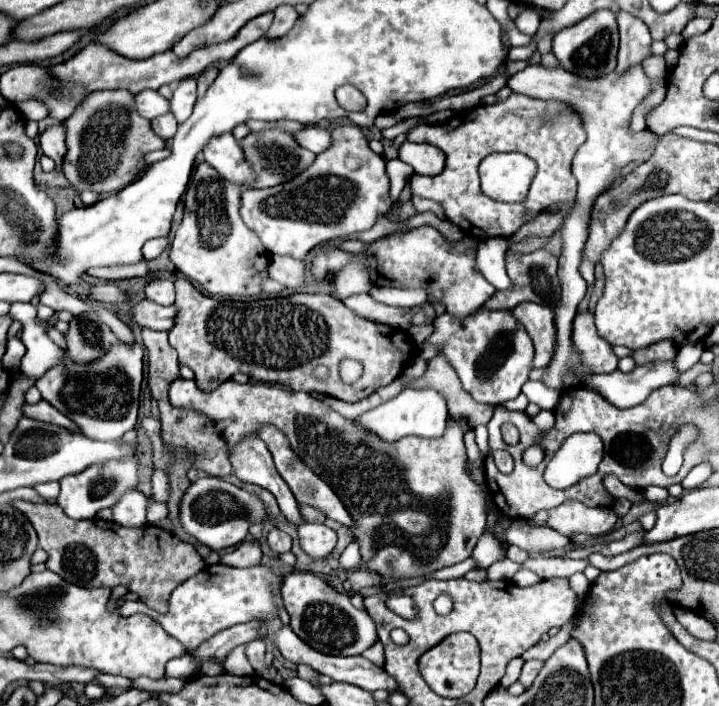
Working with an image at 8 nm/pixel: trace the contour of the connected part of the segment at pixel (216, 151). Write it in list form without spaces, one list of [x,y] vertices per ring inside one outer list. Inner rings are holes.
[[[231,133],[213,137],[205,147],[203,155],[205,155],[205,161],[213,169],[217,169],[221,177],[225,177],[227,181],[233,181],[241,189],[253,189],[255,173],[249,161],[245,161],[241,143]]]

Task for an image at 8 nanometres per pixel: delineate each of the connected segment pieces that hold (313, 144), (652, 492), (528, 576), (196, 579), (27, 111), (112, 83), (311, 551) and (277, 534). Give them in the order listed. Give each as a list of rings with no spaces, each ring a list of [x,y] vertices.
[[[315,125],[303,127],[303,129],[297,131],[293,137],[295,137],[295,141],[297,141],[301,147],[305,147],[305,149],[309,149],[309,151],[313,151],[313,153],[325,151],[325,149],[329,147],[329,143],[331,143],[329,131],[327,131],[327,129],[321,129],[321,127],[315,127]]]
[[[647,487],[647,489],[643,491],[643,495],[645,495],[649,501],[653,501],[653,503],[665,503],[665,501],[671,499],[671,495],[669,495],[669,491],[667,491],[665,487]]]
[[[521,569],[515,577],[513,577],[513,583],[515,585],[521,585],[521,587],[531,587],[535,583],[539,583],[541,577],[537,577],[533,571],[527,571],[527,569]]]
[[[213,565],[205,567],[185,583],[181,583],[169,599],[169,613],[161,615],[149,607],[145,607],[141,601],[125,601],[119,607],[121,617],[131,617],[135,613],[149,615],[153,621],[157,621],[171,637],[175,637],[187,651],[195,651],[201,643],[205,643],[215,633],[229,629],[237,623],[247,621],[269,621],[279,617],[279,605],[275,603],[275,591],[273,587],[281,587],[283,577],[273,573],[265,565],[249,567],[249,569],[237,569],[227,565]]]
[[[25,101],[25,105],[17,105],[17,111],[25,119],[33,119],[33,121],[41,121],[49,115],[45,113],[45,105],[41,105],[41,101]]]
[[[273,13],[259,15],[259,17],[251,19],[247,25],[243,25],[233,39],[229,39],[225,43],[195,49],[185,59],[175,57],[173,51],[157,53],[147,59],[127,59],[127,57],[121,57],[119,53],[113,53],[111,49],[105,49],[105,45],[91,43],[83,51],[79,51],[75,57],[71,57],[69,61],[53,65],[53,77],[61,77],[61,81],[77,81],[77,85],[85,85],[85,89],[89,89],[89,93],[101,91],[101,89],[127,89],[135,95],[135,93],[141,93],[143,89],[159,89],[161,85],[199,75],[207,67],[211,67],[211,63],[215,63],[215,61],[221,61],[221,59],[231,61],[249,43],[265,37],[271,23],[273,23]]]
[[[305,523],[299,529],[299,541],[307,555],[315,559],[323,559],[335,549],[337,533],[321,523]]]
[[[271,529],[267,535],[267,543],[269,543],[271,551],[277,555],[291,551],[291,537],[281,529]]]

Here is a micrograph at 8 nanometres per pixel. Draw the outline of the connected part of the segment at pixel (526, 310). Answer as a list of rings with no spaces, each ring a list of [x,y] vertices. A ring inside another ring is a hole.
[[[523,301],[521,305],[511,309],[513,317],[521,321],[521,325],[527,329],[527,333],[535,345],[535,359],[533,367],[547,367],[553,349],[555,349],[555,323],[553,323],[553,311],[549,311],[547,305],[539,305],[533,301]]]

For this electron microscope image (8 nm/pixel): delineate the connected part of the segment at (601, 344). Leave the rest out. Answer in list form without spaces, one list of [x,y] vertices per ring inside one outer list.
[[[591,311],[577,313],[573,321],[573,343],[593,373],[613,373],[617,369],[619,359],[613,353],[613,345],[599,337]]]

